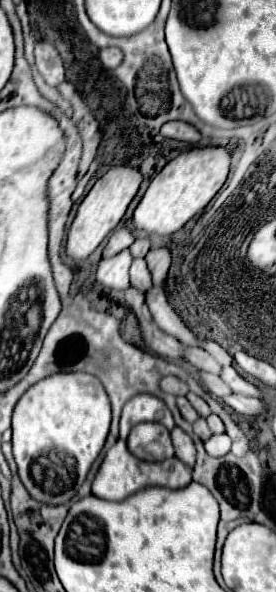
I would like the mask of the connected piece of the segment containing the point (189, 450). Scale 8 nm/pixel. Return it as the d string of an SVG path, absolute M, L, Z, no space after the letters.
M175 426L175 428L171 430L171 440L173 440L175 456L177 456L181 462L193 466L193 464L195 464L195 444L193 444L193 440L191 440L179 426Z

